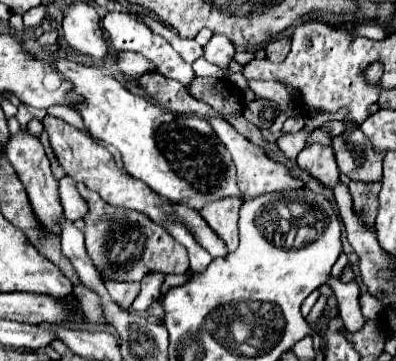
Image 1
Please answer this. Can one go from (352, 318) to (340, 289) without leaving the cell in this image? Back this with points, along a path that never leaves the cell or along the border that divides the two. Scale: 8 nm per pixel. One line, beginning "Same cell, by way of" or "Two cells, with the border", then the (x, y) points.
Same cell, by way of (352, 302)

